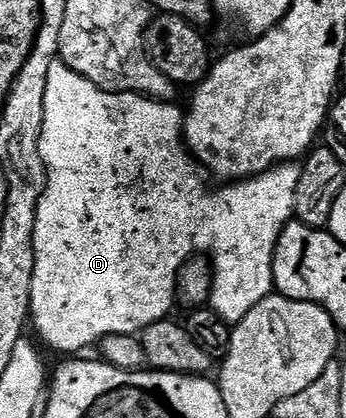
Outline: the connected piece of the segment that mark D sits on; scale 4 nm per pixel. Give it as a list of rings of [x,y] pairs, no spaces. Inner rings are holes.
[[[62,61],[49,65],[49,79],[45,81],[43,124],[39,138],[39,157],[43,162],[47,183],[44,185],[41,201],[37,205],[37,217],[33,225],[35,264],[31,281],[29,319],[33,327],[35,323],[36,333],[55,351],[79,353],[82,352],[79,351],[82,347],[94,348],[100,339],[110,335],[138,336],[152,318],[151,287],[159,287],[162,283],[170,284],[180,265],[196,253],[209,253],[211,260],[209,307],[224,323],[228,325],[240,323],[262,299],[272,294],[275,247],[279,243],[281,233],[293,219],[297,181],[301,177],[300,164],[295,161],[280,163],[278,167],[270,167],[260,175],[252,175],[250,179],[240,179],[230,185],[219,185],[216,191],[207,191],[206,181],[198,175],[198,171],[201,171],[200,164],[185,150],[183,138],[185,115],[182,110],[179,112],[175,105],[171,101],[148,99],[145,95],[102,91],[100,87],[94,87],[89,80],[82,79],[78,71],[70,71]]]

